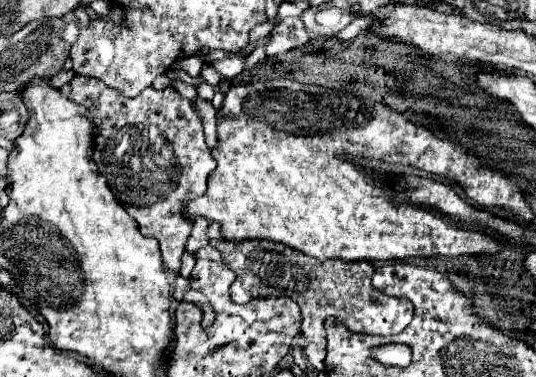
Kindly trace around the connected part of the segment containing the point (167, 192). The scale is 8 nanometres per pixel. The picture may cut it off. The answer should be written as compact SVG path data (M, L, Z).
M74 75L70 81L68 99L88 107L92 123L94 123L94 153L92 159L98 165L98 171L106 177L108 187L114 197L122 203L128 215L138 223L138 229L146 237L156 237L162 251L164 265L178 275L180 271L180 255L184 253L192 223L184 213L184 203L202 195L206 191L208 175L214 171L216 161L210 151L206 151L202 119L192 109L192 103L184 99L174 87L166 87L164 91L156 91L152 87L144 89L138 97L126 99L118 95L112 87L106 87L102 81L94 77Z

